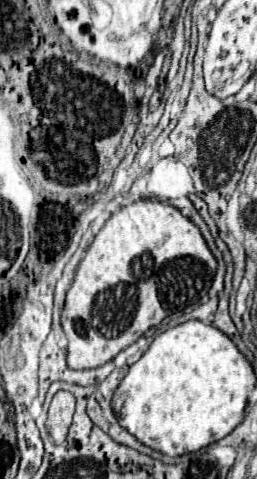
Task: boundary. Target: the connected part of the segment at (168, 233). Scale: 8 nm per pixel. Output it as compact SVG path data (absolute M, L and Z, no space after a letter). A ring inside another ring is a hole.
M157 199L123 207L97 233L67 291L61 327L69 341L67 365L95 369L135 343L165 317L197 305L207 295L217 261L199 227Z

